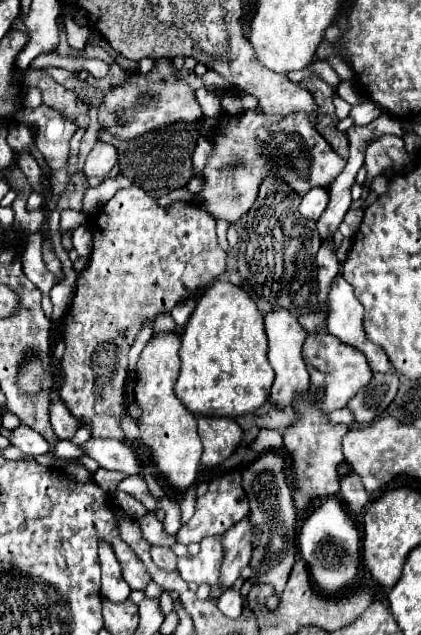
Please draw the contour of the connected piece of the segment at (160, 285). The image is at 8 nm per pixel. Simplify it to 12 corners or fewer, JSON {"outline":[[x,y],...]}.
{"outline":[[115,193],[65,315],[59,397],[125,441],[145,319],[225,273],[209,213]]}

